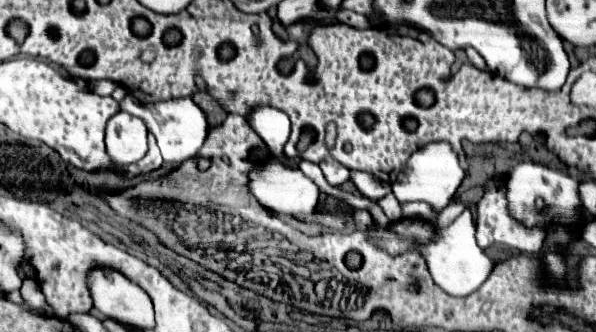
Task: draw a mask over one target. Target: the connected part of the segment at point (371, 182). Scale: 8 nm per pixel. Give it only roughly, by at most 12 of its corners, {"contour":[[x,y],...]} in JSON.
{"contour":[[350,171],[352,183],[364,197],[382,199],[392,191],[364,171]]}

